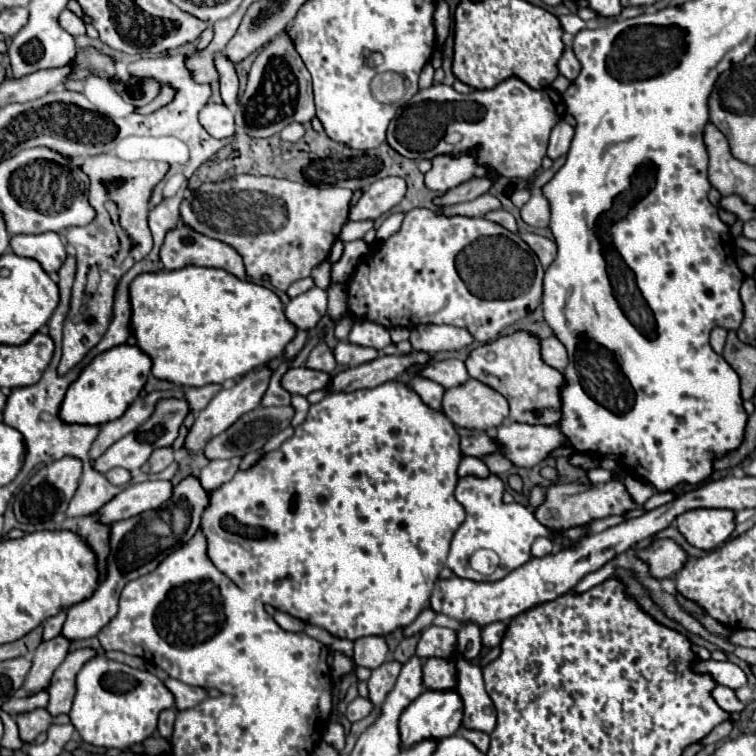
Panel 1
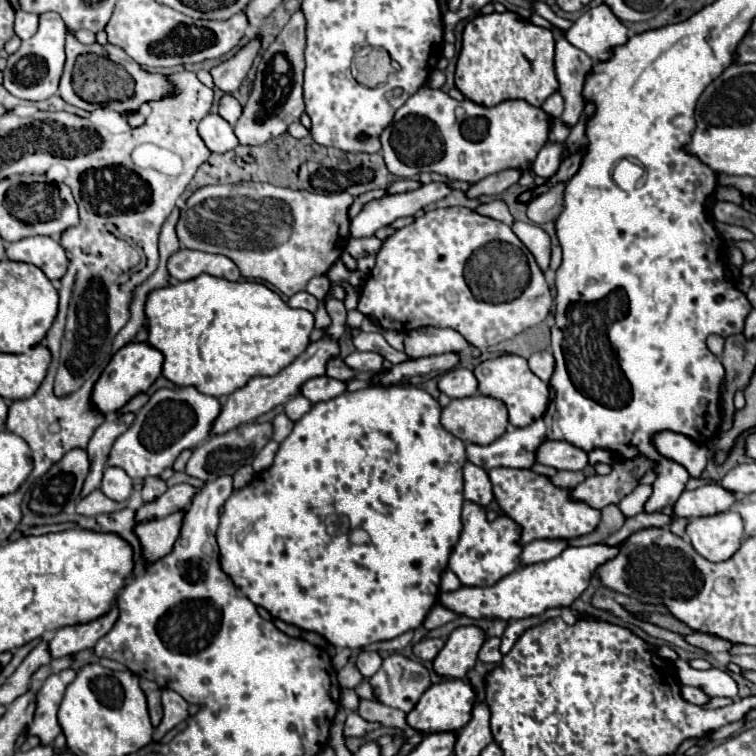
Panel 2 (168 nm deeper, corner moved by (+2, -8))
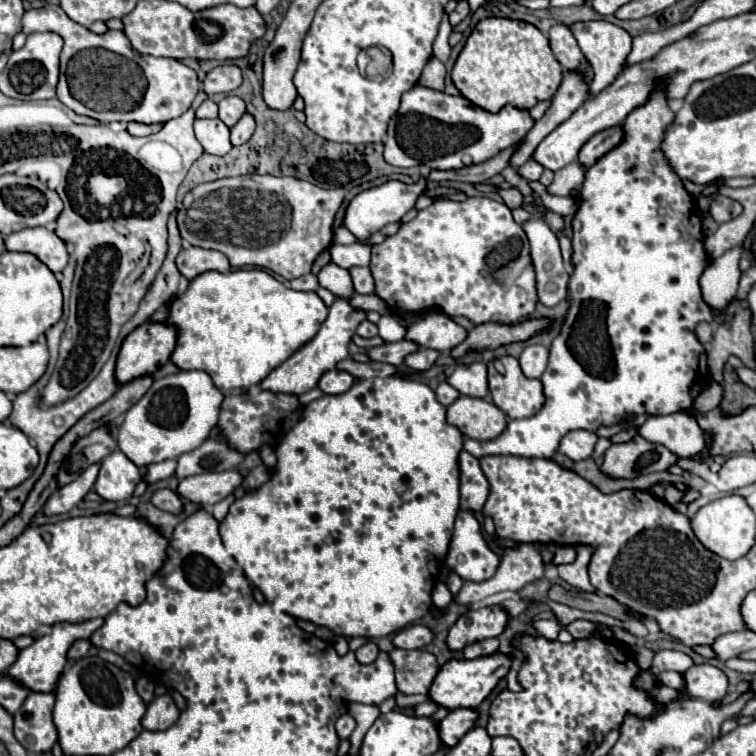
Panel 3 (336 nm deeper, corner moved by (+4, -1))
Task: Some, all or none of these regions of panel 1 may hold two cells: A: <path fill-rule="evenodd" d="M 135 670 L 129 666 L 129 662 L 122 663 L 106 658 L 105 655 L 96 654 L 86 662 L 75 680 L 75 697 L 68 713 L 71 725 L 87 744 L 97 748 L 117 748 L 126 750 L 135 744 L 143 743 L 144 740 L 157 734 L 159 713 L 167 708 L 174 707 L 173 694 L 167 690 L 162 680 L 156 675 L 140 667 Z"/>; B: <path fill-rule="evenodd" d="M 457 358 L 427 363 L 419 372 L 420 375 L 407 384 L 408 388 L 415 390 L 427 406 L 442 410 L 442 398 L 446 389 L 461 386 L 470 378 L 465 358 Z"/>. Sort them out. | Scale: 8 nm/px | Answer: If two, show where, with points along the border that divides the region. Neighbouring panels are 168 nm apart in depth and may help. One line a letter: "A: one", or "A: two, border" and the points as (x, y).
A: one
B: two, border (420, 374), (422, 377), (432, 379), (446, 388)

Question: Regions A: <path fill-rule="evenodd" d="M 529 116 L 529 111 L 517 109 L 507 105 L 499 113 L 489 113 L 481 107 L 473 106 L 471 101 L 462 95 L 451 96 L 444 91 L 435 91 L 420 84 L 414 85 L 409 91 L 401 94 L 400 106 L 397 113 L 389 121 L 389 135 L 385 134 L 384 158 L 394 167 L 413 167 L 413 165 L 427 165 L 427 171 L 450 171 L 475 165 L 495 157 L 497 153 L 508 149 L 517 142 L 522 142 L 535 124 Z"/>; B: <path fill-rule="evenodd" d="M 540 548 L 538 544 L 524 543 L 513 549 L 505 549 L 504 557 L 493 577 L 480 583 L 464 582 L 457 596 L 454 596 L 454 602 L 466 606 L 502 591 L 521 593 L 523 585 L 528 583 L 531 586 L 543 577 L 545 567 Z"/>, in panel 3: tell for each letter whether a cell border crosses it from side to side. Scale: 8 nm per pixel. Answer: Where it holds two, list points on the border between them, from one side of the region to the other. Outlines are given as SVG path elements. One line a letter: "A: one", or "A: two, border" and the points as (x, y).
A: one
B: one

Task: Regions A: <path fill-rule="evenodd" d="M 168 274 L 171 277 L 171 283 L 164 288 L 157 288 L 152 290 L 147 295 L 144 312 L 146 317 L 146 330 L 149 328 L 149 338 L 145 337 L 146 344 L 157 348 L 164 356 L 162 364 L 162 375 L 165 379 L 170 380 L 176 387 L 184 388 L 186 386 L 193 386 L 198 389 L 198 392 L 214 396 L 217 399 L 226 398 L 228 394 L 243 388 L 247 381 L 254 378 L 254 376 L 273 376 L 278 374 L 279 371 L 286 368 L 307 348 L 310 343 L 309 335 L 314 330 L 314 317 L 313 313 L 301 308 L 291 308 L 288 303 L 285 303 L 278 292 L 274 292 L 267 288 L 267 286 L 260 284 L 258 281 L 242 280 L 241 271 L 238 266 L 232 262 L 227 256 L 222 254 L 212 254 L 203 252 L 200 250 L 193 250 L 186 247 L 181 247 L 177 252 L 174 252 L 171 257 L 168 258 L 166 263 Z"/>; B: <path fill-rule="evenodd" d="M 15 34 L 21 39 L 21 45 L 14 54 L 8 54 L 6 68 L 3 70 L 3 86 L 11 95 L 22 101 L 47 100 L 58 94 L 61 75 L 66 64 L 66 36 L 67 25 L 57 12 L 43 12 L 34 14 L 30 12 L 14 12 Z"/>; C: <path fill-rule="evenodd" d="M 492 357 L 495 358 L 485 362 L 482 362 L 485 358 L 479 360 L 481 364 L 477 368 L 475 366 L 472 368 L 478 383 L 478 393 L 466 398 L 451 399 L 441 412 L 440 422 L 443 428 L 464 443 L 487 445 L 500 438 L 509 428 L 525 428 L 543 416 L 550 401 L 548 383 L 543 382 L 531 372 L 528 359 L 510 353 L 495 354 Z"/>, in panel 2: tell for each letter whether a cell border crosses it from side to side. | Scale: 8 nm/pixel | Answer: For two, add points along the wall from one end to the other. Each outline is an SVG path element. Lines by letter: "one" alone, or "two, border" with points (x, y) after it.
A: two, border (241, 280), (232, 281), (224, 277), (200, 273), (190, 279), (173, 281)
B: two, border (39, 15), (37, 29), (28, 38), (22, 40)
C: two, border (478, 393), (496, 397), (506, 407), (507, 421), (510, 427)

